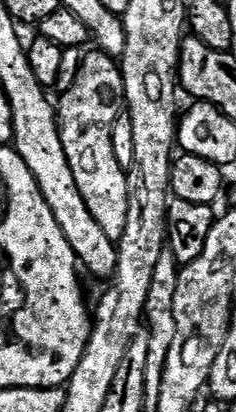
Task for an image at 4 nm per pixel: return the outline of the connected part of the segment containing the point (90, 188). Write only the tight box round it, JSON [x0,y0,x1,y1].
[57,50,129,242]

